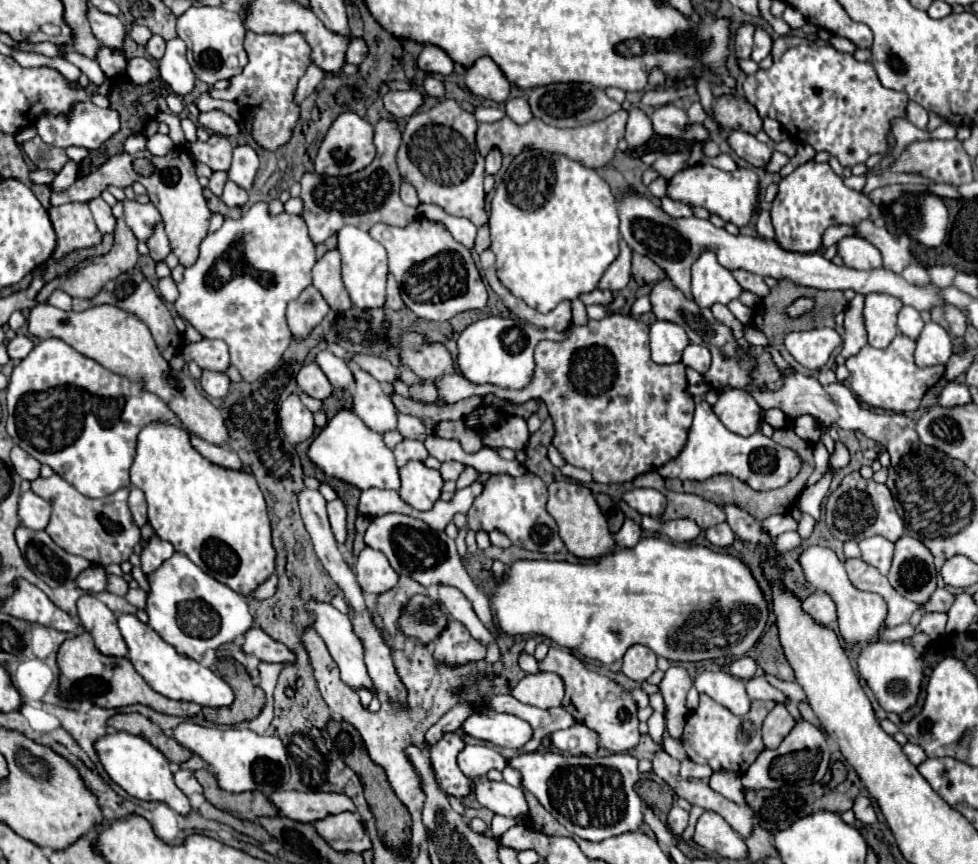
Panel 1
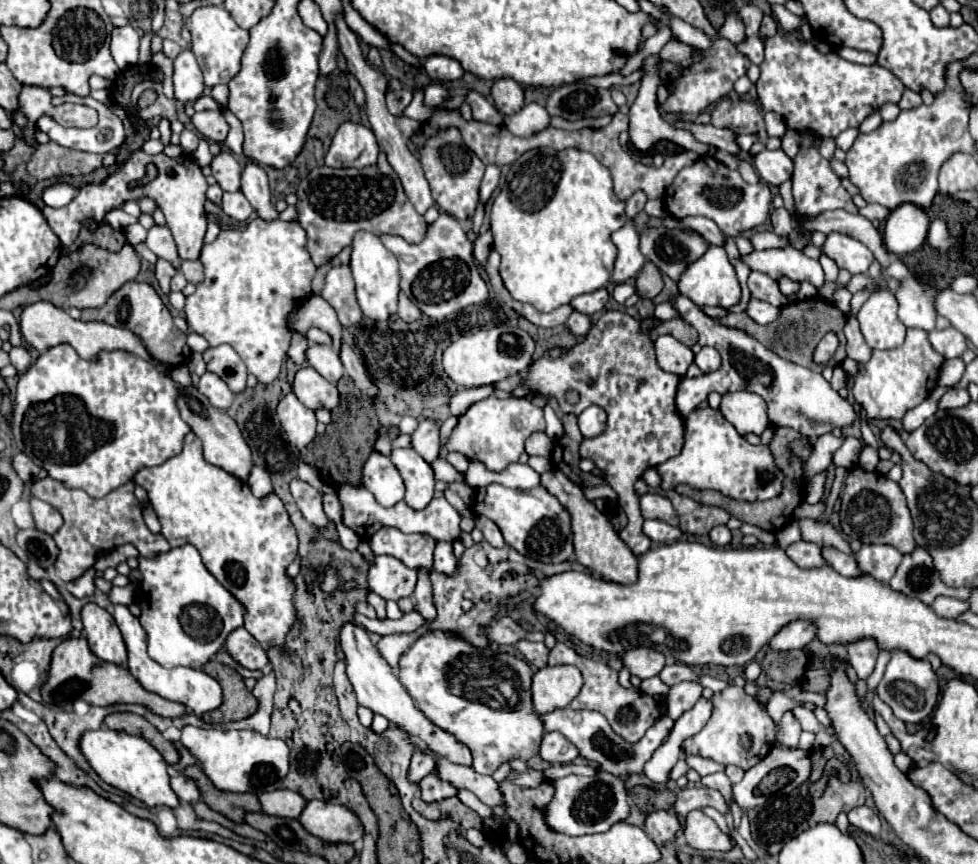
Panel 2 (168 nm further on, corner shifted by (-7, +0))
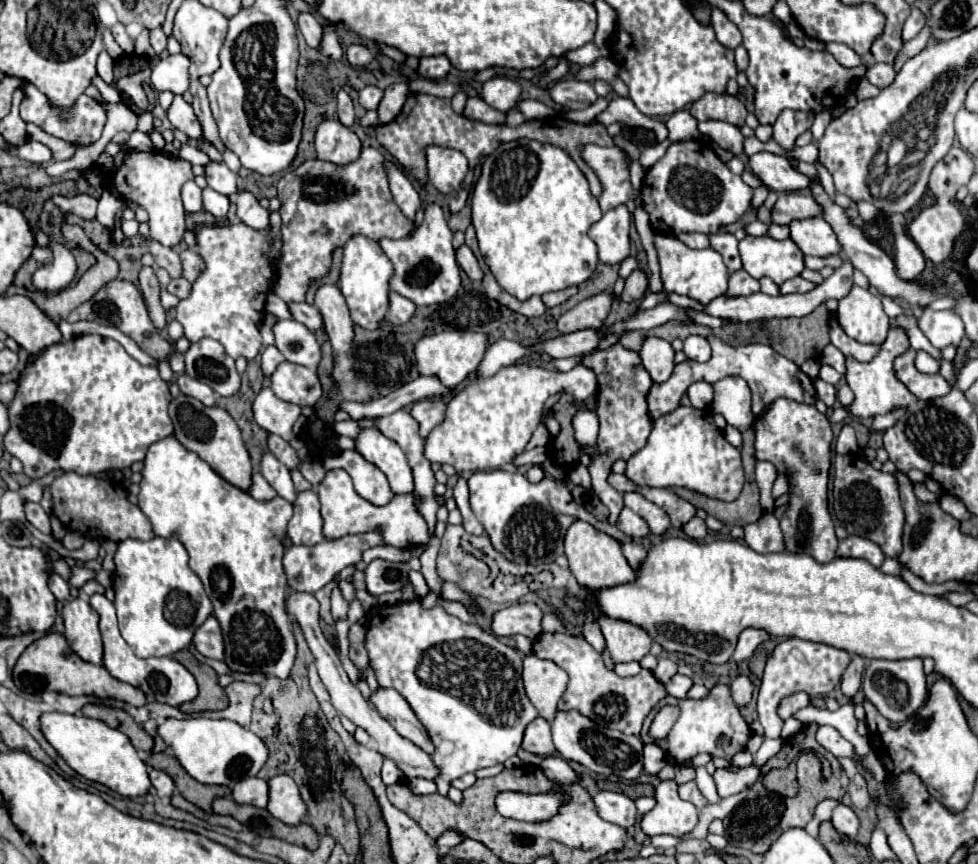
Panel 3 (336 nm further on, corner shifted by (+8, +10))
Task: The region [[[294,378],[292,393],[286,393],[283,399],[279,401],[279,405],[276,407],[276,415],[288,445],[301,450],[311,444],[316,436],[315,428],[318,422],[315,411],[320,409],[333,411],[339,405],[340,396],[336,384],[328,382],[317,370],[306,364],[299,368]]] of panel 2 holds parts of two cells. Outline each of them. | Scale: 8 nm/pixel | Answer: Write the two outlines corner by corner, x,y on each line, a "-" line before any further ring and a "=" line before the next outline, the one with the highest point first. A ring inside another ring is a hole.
304,364
294,378
292,393
306,408
333,411
339,405
340,396
336,384
325,380
311,366
=
295,394
284,395
276,407
276,415
288,445
301,450
311,444
318,423
315,411
303,406

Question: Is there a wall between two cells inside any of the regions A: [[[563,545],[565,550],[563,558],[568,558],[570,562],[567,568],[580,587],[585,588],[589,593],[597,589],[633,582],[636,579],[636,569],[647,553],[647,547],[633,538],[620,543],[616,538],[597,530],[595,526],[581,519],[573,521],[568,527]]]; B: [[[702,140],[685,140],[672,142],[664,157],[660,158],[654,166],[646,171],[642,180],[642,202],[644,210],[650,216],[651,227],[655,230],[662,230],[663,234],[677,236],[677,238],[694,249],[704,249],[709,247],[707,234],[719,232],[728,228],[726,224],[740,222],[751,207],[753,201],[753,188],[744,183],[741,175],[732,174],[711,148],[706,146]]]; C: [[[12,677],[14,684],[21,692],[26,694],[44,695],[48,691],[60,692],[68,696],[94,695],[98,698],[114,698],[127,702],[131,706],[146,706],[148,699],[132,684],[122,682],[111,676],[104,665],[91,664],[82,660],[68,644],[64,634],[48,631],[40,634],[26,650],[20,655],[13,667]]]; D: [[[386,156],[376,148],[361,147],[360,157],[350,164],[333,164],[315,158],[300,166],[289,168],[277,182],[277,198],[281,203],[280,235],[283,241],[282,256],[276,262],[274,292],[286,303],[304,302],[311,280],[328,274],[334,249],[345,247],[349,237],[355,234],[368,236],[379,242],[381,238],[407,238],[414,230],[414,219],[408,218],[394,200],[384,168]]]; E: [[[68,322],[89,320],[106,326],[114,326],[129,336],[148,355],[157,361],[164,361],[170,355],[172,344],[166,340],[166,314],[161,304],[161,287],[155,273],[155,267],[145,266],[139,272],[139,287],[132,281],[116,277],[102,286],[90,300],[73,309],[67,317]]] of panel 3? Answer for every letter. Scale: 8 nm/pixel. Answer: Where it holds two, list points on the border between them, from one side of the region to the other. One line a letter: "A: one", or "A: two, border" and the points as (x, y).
A: two, border (621, 543), (622, 555), (635, 570)
B: two, border (676, 235), (681, 231), (699, 231), (706, 235)
C: one
D: one
E: two, border (139, 287), (151, 322), (163, 332)

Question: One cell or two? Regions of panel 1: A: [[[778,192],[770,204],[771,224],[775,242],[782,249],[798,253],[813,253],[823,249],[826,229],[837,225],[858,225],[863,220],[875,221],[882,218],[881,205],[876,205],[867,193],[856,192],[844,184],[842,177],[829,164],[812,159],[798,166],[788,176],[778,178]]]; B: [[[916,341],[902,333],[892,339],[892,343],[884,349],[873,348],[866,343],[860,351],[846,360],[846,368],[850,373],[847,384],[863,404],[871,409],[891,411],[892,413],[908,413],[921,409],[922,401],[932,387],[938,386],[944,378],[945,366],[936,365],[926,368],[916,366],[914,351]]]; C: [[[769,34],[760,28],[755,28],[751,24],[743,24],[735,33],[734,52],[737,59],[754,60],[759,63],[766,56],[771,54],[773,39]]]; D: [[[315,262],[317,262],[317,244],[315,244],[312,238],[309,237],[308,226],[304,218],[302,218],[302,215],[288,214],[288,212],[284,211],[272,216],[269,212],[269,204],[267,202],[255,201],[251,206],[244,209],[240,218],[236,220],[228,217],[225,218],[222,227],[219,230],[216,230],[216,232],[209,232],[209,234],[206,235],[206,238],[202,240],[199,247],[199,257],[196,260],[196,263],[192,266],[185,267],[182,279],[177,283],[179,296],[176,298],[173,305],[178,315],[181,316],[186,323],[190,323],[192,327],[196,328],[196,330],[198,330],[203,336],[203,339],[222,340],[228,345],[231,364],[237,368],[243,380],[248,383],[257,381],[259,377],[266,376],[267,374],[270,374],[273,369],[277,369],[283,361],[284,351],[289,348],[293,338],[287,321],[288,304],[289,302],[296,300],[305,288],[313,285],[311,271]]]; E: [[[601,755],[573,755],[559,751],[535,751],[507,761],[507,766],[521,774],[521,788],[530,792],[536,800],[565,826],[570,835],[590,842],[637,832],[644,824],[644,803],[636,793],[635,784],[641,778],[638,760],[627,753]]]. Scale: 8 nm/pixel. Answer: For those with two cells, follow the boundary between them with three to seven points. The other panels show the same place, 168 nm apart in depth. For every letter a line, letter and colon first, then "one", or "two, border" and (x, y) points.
A: one
B: one
C: two, border (755, 28), (752, 34), (751, 58)
D: one
E: one

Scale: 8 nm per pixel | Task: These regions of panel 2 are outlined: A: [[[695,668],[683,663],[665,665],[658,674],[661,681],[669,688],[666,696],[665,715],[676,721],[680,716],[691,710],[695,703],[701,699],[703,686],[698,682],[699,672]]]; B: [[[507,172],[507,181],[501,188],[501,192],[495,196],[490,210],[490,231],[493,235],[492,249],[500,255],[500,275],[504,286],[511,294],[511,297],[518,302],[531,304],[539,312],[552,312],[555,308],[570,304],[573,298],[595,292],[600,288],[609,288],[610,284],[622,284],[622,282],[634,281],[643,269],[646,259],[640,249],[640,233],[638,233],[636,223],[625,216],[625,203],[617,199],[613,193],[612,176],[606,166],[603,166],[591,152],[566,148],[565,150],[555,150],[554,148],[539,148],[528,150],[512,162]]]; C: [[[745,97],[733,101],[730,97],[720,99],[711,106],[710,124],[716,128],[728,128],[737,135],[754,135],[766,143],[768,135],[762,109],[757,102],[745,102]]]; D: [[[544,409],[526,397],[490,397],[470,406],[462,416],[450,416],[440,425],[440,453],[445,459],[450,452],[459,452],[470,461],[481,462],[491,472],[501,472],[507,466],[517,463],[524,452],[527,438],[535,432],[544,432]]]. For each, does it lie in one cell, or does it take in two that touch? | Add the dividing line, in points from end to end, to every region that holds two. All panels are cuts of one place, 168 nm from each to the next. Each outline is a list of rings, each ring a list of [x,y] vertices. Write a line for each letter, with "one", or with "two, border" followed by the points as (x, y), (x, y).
A: two, border (697, 681), (679, 681), (669, 689)
B: two, border (628, 219), (610, 236), (610, 240), (616, 248), (616, 256), (610, 276), (611, 283)
C: one
D: two, border (458, 417), (450, 432), (442, 446)

